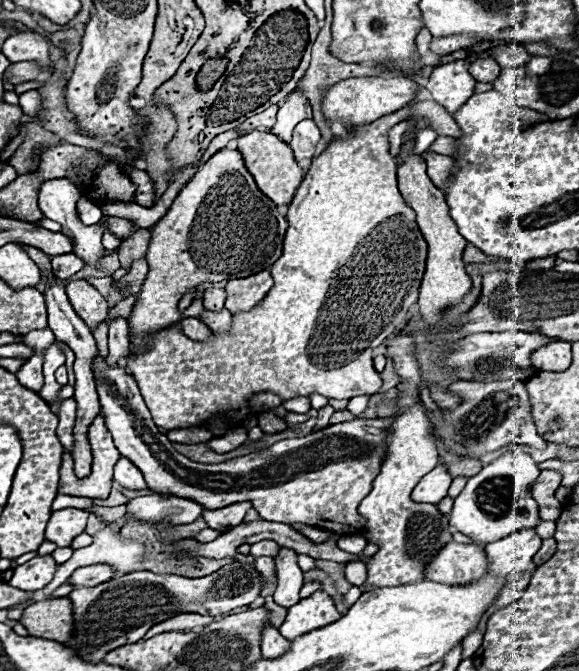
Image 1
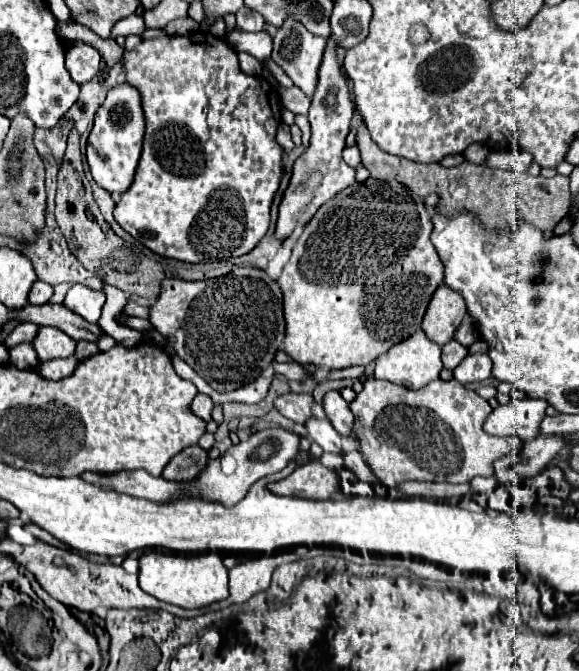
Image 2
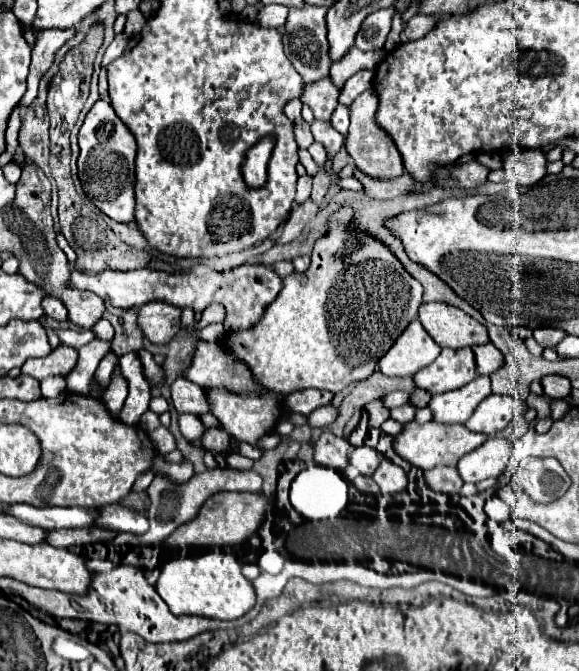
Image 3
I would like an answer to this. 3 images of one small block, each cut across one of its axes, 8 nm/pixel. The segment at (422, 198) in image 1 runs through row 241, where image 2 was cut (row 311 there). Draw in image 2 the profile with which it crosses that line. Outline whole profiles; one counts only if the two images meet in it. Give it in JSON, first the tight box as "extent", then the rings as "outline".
{"extent":[420,284,466,346],"outline":[[[442,284],[434,292],[420,326],[432,342],[444,346],[454,338],[454,332],[464,320],[464,316],[466,316],[464,298],[450,286]]]}

